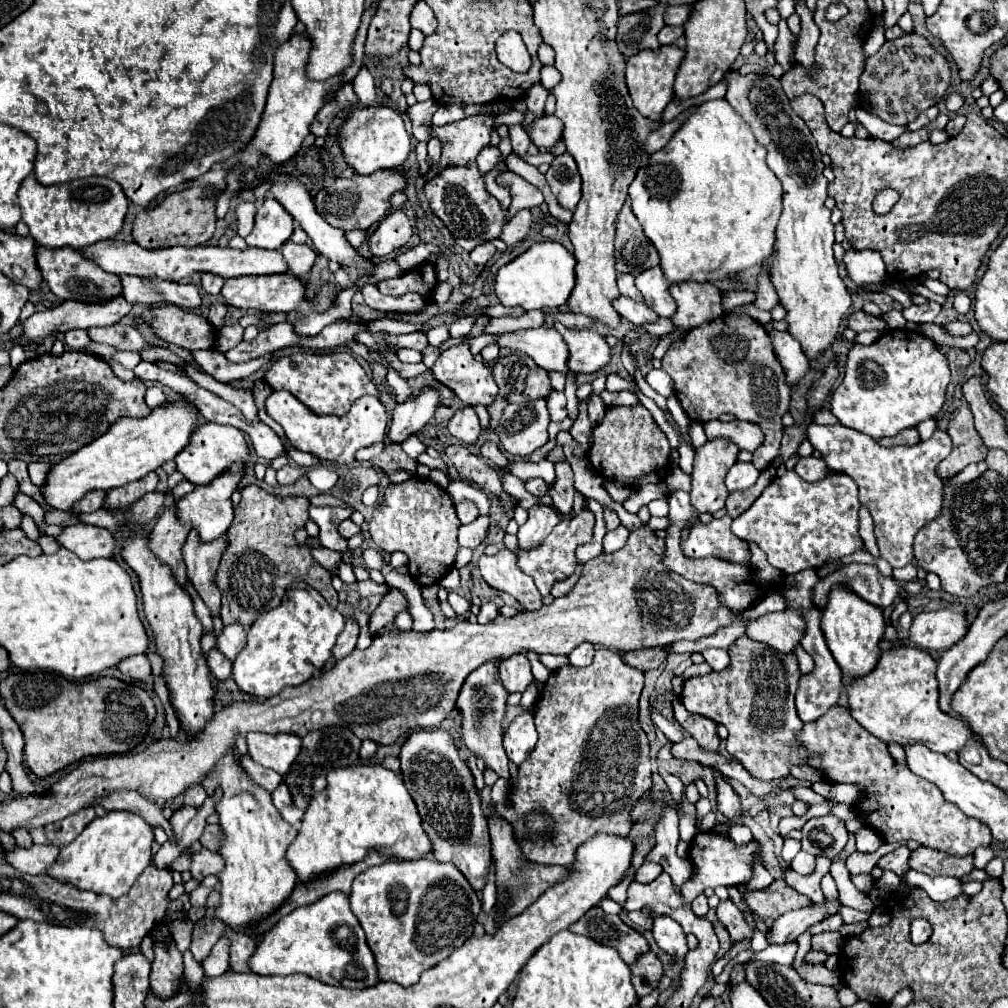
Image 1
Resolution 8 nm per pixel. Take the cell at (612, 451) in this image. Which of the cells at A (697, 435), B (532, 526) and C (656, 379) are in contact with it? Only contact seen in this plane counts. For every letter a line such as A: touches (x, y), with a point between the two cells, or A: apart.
A: apart
B: apart
C: apart

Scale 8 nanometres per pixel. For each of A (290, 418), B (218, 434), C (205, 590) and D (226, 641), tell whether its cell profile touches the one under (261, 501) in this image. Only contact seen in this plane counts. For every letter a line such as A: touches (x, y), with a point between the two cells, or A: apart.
A: apart
B: apart
C: touches (215, 577)
D: touches (236, 623)

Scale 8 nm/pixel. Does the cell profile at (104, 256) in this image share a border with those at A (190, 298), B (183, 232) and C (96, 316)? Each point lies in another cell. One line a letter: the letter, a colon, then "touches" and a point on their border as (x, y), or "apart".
A: touches (149, 276)
B: touches (169, 247)
C: apart

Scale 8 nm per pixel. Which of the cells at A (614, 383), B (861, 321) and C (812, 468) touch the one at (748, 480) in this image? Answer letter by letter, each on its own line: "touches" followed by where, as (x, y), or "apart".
A: apart
B: apart
C: apart

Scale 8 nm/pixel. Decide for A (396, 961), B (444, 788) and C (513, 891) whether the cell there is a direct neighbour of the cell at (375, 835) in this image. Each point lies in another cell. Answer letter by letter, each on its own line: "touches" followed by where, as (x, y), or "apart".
A: touches (405, 860)
B: touches (419, 815)
C: apart

